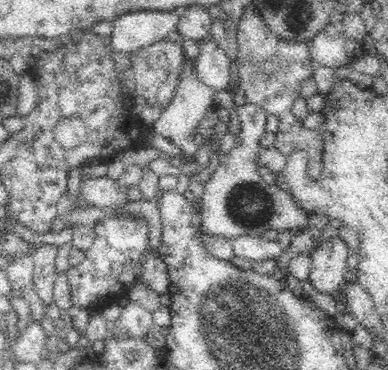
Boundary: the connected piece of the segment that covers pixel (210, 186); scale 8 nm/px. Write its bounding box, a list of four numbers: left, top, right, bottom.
[198,104,310,240]

